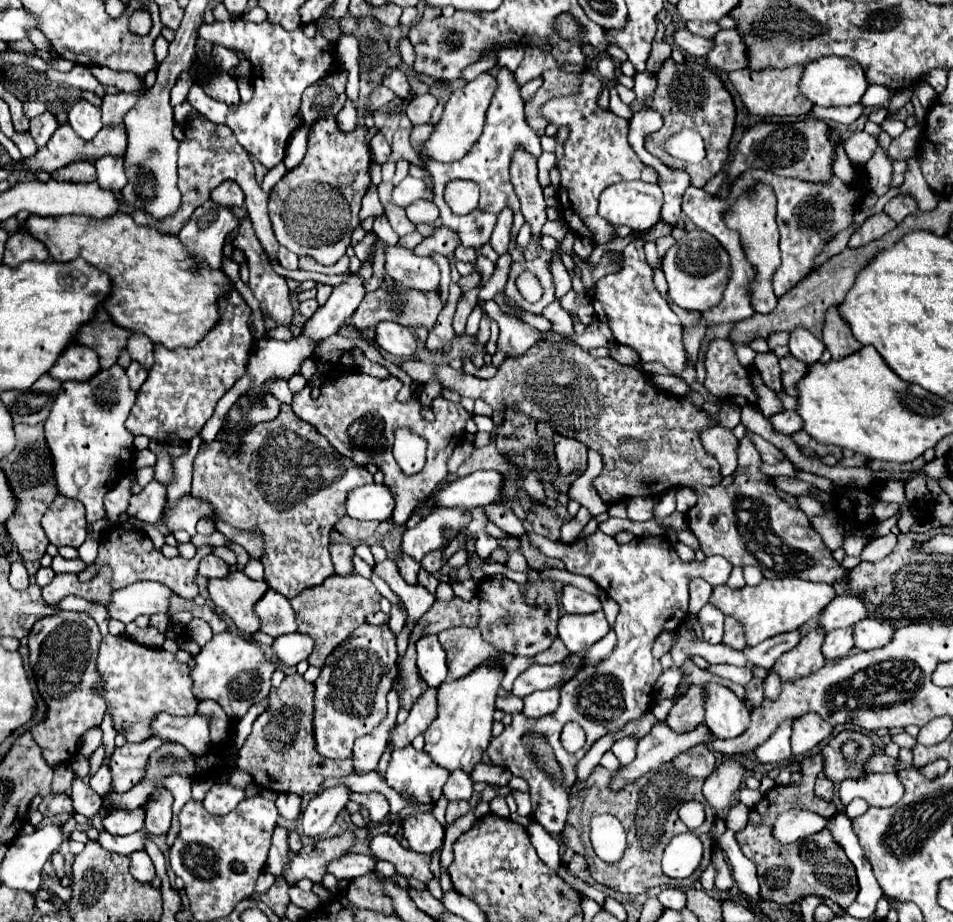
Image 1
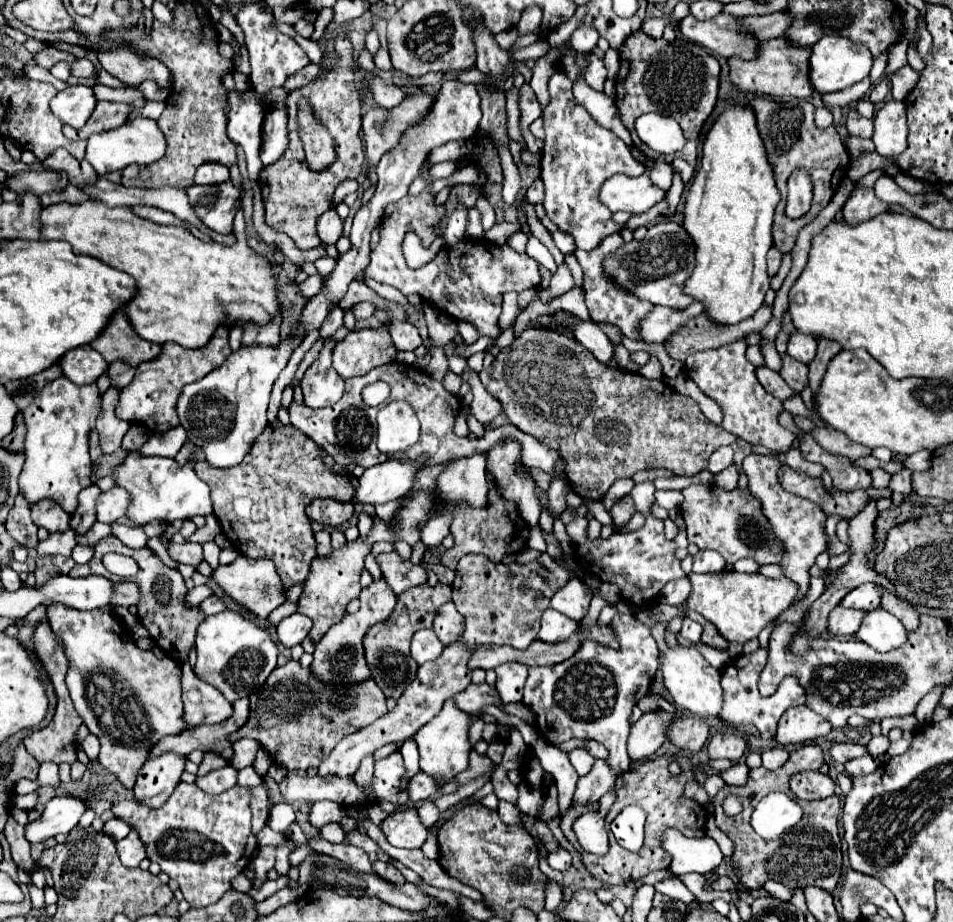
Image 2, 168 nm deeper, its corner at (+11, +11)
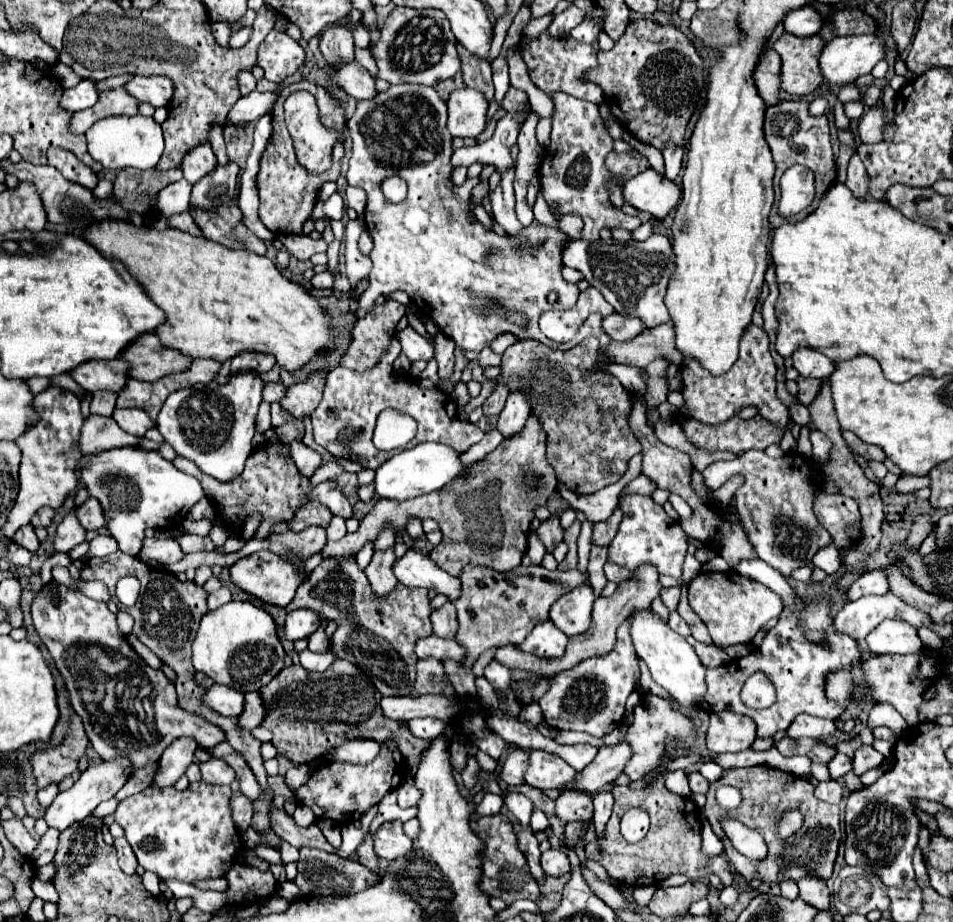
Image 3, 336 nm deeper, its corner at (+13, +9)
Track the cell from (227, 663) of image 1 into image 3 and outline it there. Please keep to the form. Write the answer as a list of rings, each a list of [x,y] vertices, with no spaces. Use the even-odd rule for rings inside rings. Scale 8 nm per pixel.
[[[227,602],[203,616],[193,640],[193,666],[205,672],[215,684],[239,692],[253,692],[271,682],[283,668],[283,646],[275,632],[273,618],[251,602]]]

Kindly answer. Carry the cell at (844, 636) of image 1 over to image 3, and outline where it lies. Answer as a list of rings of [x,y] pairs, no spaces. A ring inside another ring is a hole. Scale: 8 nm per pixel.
[[[887,592],[883,596],[867,596],[855,602],[845,602],[843,608],[835,616],[835,628],[841,634],[855,638],[859,644],[865,642],[865,636],[883,620],[901,620],[915,628],[919,626],[933,626],[929,614],[915,610],[895,594]]]

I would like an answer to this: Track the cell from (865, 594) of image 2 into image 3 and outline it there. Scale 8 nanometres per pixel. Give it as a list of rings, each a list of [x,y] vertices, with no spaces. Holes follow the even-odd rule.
[[[883,568],[881,570],[871,570],[867,574],[863,574],[847,592],[847,598],[849,600],[859,600],[863,596],[869,596],[869,594],[887,594],[889,592],[889,586],[887,586],[887,578],[885,578],[885,572]]]

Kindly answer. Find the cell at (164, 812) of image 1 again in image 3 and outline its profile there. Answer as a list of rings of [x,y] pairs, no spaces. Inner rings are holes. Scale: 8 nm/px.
[[[177,738],[167,750],[161,754],[157,762],[157,772],[149,788],[161,790],[167,786],[175,786],[175,782],[185,774],[189,764],[193,762],[197,744],[191,738]]]

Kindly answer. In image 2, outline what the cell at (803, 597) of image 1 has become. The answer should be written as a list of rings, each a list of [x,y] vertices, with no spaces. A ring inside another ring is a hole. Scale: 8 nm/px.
[[[717,572],[717,574],[691,574],[693,590],[687,600],[689,610],[705,616],[727,642],[745,644],[757,638],[767,622],[773,622],[783,610],[789,608],[797,594],[797,584],[787,578],[767,578],[763,574],[741,574],[741,572]]]

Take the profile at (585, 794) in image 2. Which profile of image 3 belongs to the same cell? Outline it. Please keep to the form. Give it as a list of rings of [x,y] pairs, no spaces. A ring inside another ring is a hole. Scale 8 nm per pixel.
[[[563,790],[555,800],[555,812],[563,822],[583,820],[593,824],[593,796],[579,790]]]

